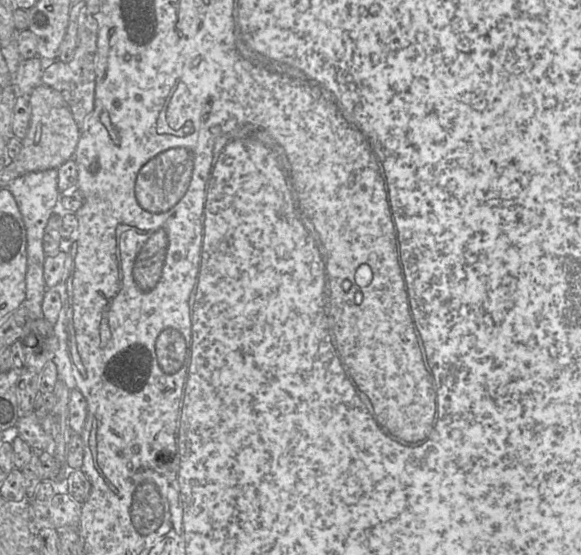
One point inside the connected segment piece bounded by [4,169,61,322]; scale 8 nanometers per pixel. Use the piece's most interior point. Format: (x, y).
(37, 195)

